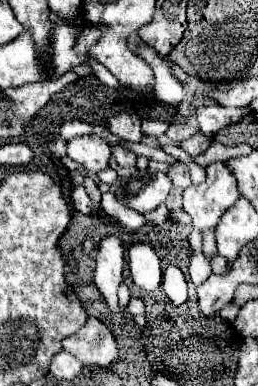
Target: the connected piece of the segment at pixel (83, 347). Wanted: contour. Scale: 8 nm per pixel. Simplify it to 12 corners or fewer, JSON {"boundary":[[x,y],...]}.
{"boundary":[[97,318],[63,340],[83,366],[117,358],[111,330]]}

